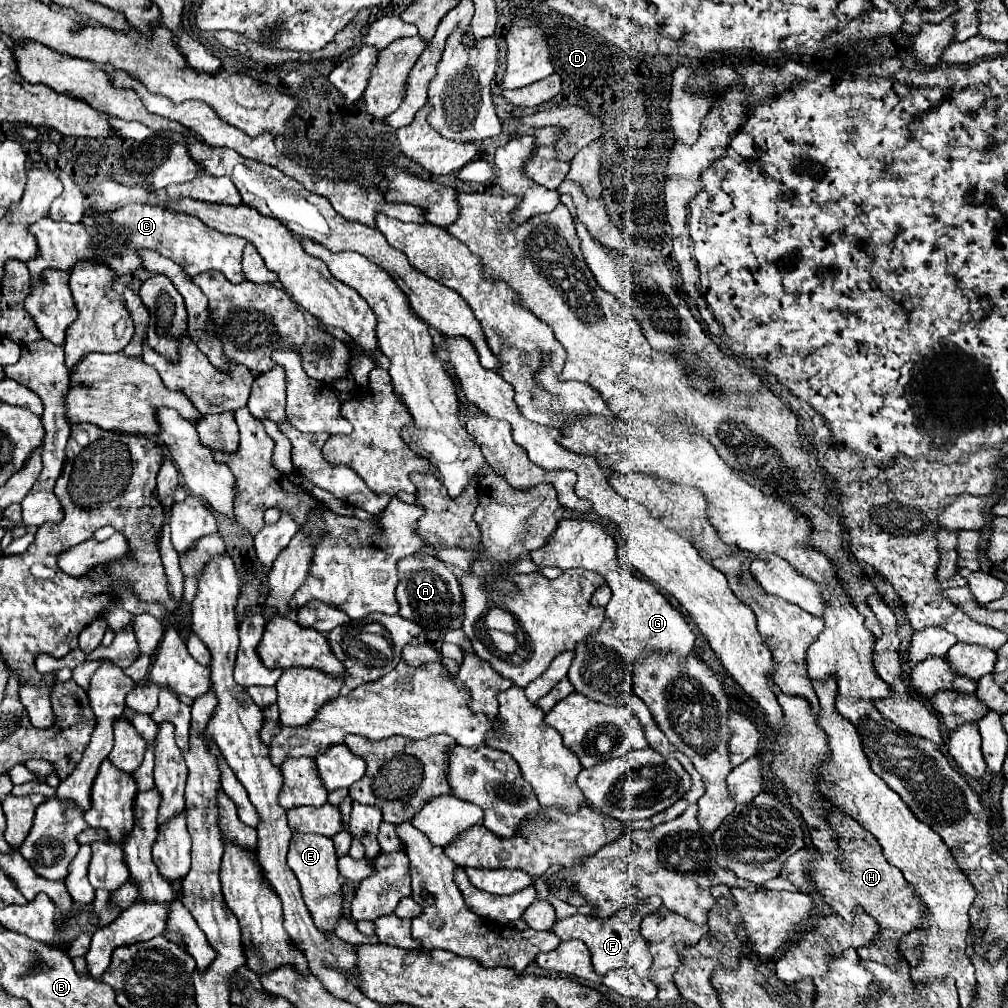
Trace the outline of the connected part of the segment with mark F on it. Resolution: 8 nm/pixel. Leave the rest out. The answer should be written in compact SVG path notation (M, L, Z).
M651 896L647 899L647 903L632 906L632 922L631 911L627 912L627 915L624 915L624 912L618 913L612 916L612 918L606 918L606 920L602 920L602 918L590 918L590 916L584 916L584 914L574 914L570 918L558 920L556 926L554 926L554 932L564 942L566 940L582 940L588 946L590 954L592 954L592 966L594 966L596 974L604 976L608 970L632 966L636 970L636 974L641 974L642 978L652 979L657 984L657 997L660 1000L666 1002L676 1001L680 998L679 990L676 988L673 979L674 973L677 970L675 969L676 967L661 968L652 972L653 957L648 952L646 940L640 934L640 923L643 917L658 909L661 904L662 900L660 898Z

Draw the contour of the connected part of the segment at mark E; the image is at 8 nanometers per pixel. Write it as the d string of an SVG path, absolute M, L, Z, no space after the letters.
M292 832L292 842L290 842L290 852L288 852L288 866L296 874L304 902L316 922L318 928L332 932L336 926L336 920L342 914L342 878L336 866L336 850L334 842L328 836L322 834L308 834L308 832Z

